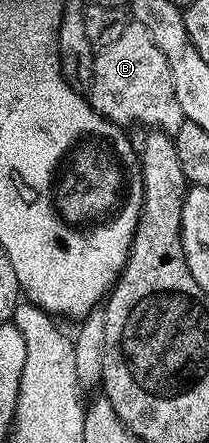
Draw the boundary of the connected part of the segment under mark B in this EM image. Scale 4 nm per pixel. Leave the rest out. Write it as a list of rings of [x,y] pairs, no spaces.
[[[134,19],[128,20],[118,40],[96,52],[89,100],[96,111],[114,125],[148,125],[148,130],[173,135],[185,120],[181,103],[177,103],[177,91],[173,91],[169,59],[165,59],[161,47],[153,43],[153,35]]]

